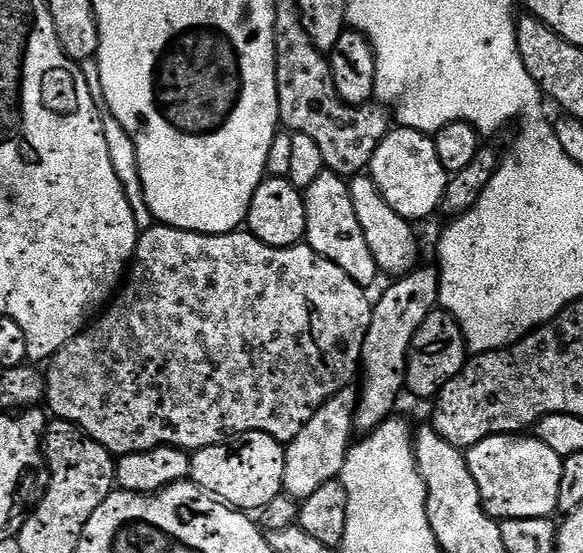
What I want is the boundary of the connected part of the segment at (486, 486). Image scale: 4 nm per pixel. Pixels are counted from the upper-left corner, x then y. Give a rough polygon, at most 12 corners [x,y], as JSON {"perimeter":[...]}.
{"perimeter":[[531,435],[466,450],[495,520],[551,517],[563,458]]}

